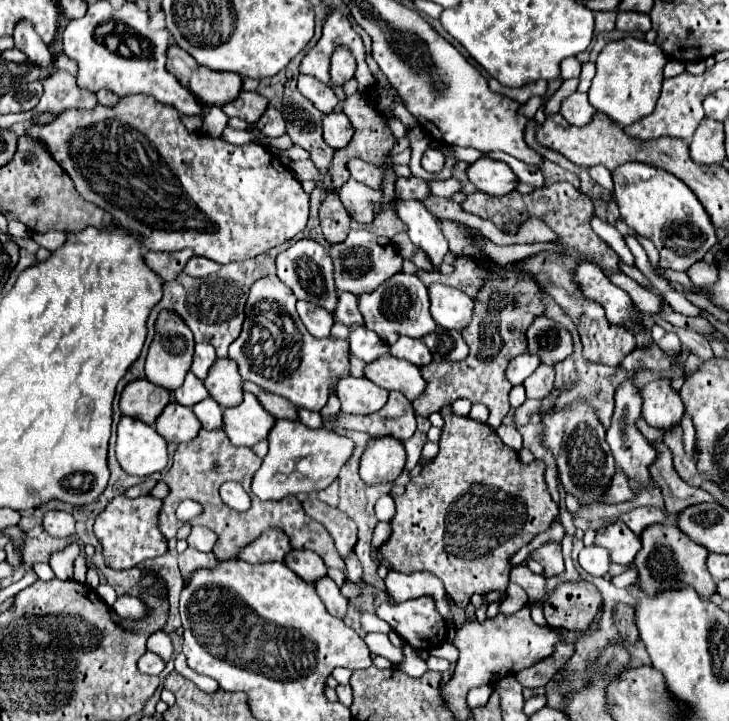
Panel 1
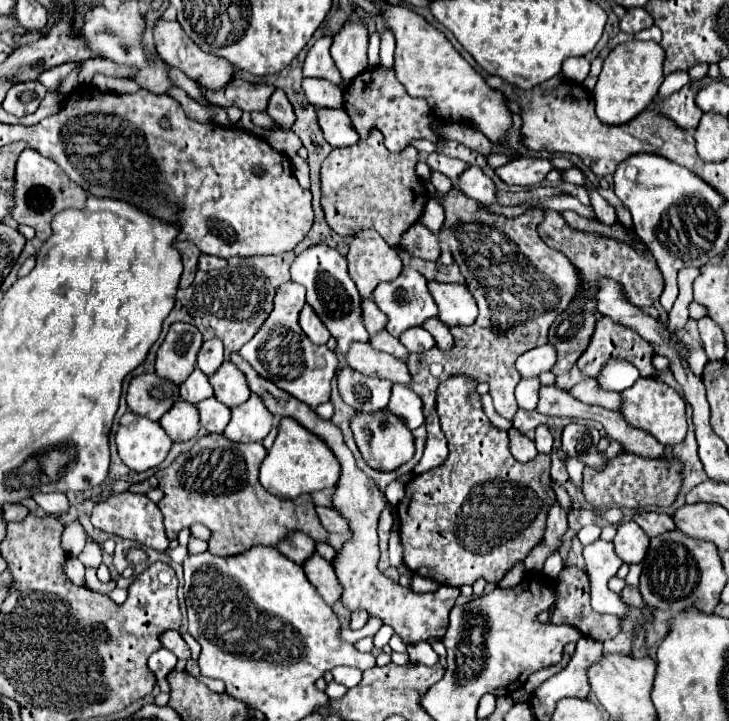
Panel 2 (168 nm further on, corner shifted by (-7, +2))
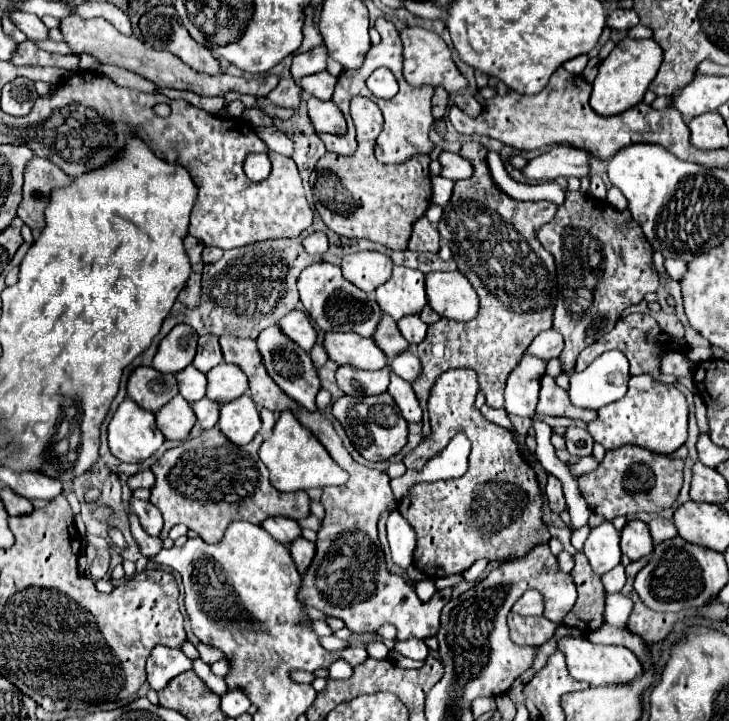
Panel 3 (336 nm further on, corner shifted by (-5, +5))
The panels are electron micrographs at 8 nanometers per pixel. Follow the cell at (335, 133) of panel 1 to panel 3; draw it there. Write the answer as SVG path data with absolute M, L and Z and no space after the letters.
M308 97L308 115L318 133L346 133L346 119L332 101L318 101L316 97Z

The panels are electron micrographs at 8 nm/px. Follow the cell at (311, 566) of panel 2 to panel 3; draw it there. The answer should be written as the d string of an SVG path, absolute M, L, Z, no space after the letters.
M300 537L298 541L290 543L290 553L292 553L292 559L294 559L300 575L304 575L312 563L314 555L316 555L316 545L306 541L304 537Z

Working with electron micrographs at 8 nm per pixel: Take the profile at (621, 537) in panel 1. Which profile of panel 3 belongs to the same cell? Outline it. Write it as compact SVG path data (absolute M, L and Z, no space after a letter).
M638 519L628 521L620 533L620 547L622 547L622 553L628 555L632 561L638 561L638 559L650 555L652 537L650 537L648 525Z

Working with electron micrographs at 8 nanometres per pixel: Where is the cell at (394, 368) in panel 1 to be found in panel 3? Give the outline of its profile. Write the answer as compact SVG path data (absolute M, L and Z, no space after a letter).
M326 333L324 349L328 359L338 365L352 365L366 371L384 369L388 365L388 357L378 349L374 339L358 337L358 333Z

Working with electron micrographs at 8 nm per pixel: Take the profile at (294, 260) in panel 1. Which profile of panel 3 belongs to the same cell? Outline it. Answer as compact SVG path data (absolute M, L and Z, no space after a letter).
M318 261L318 263L308 265L298 277L298 291L300 291L300 301L306 309L306 313L312 317L314 323L318 319L316 327L320 327L326 333L354 331L362 337L372 337L372 333L382 317L382 309L378 309L376 299L372 295L360 291L350 281L346 281L342 277L340 267L332 265L328 261Z

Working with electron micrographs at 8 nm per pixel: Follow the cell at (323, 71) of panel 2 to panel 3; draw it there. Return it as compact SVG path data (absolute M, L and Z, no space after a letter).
M318 45L306 53L298 53L294 55L294 61L292 61L292 77L296 81L300 81L302 77L306 75L314 75L314 73L320 73L326 69L326 59L328 59L328 49L326 45Z

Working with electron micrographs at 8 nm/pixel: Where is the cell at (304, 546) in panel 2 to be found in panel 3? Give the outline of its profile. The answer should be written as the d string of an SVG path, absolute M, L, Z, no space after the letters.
M270 517L262 523L262 527L282 545L290 545L294 539L302 537L302 527L298 521L288 517Z

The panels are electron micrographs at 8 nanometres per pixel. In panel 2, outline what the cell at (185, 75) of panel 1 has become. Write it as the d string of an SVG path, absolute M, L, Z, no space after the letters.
M160 18L154 26L154 44L156 44L156 52L160 54L160 58L164 62L168 62L170 66L182 70L188 78L192 78L194 82L198 82L200 86L204 88L210 88L210 90L218 90L222 88L224 84L228 84L228 80L232 78L232 66L226 62L226 60L220 60L218 56L208 56L206 52L202 52L188 36L186 32L180 28L180 24L174 20L164 20Z

